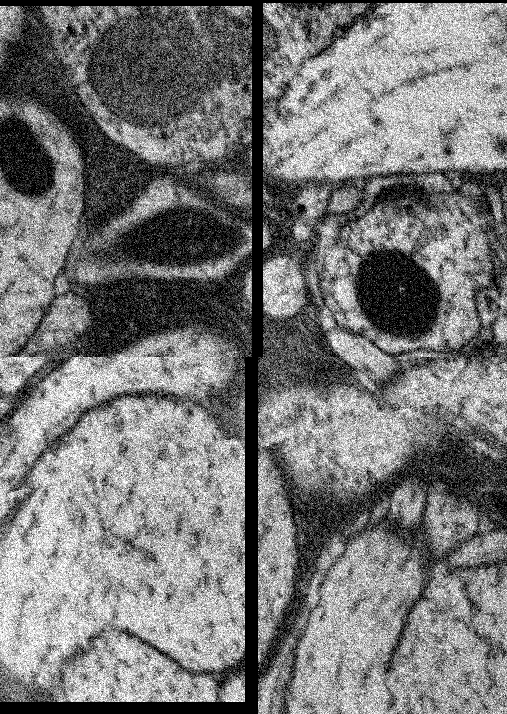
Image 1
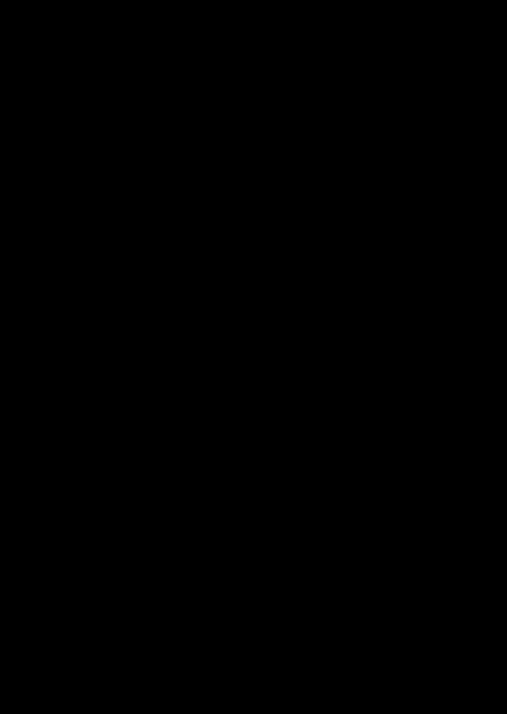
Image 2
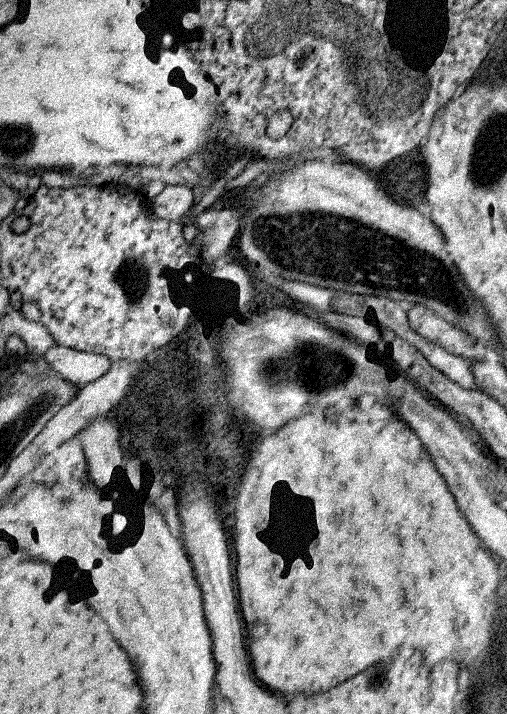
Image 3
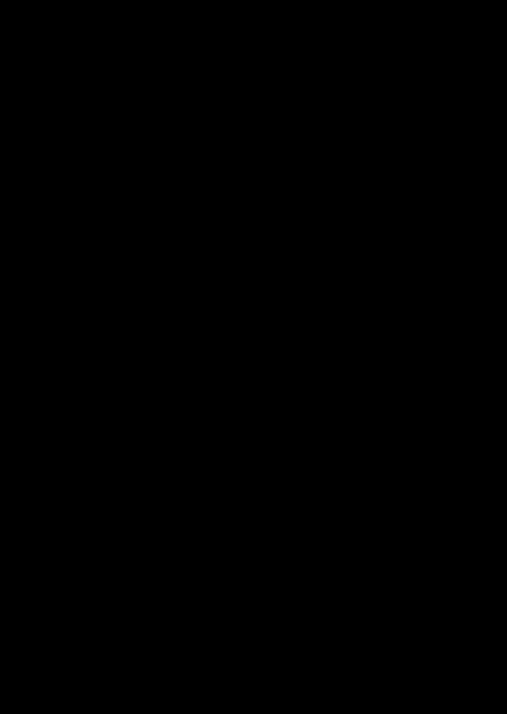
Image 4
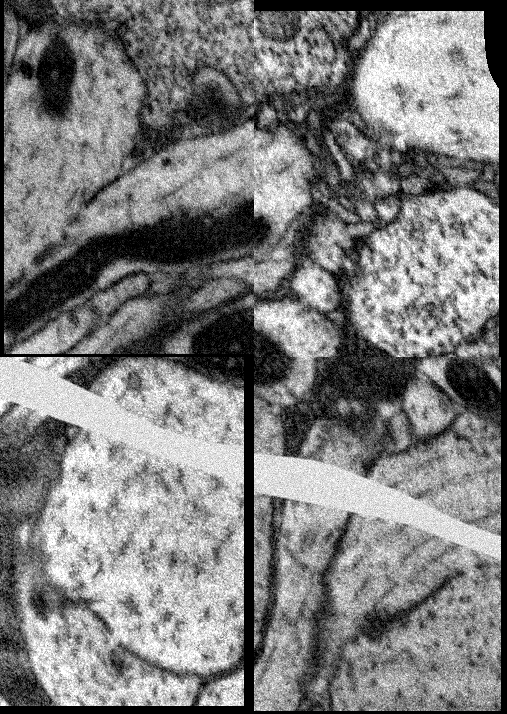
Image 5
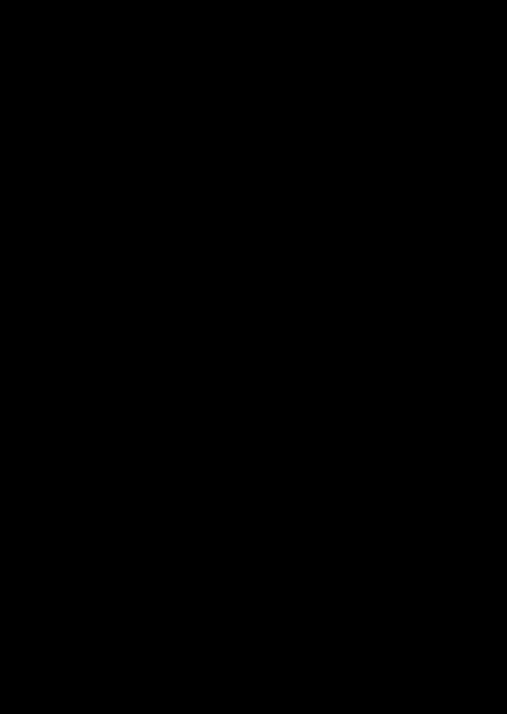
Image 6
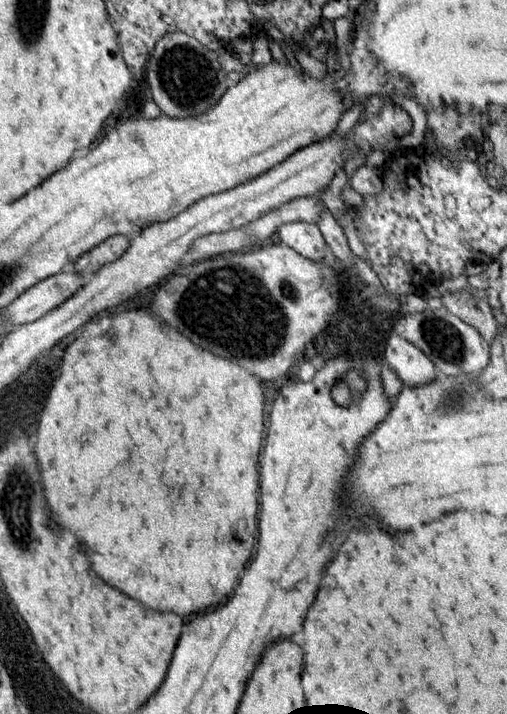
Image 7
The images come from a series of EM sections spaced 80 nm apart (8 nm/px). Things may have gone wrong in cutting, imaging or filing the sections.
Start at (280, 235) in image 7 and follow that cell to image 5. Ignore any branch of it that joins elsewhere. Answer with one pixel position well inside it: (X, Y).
(313, 286)

